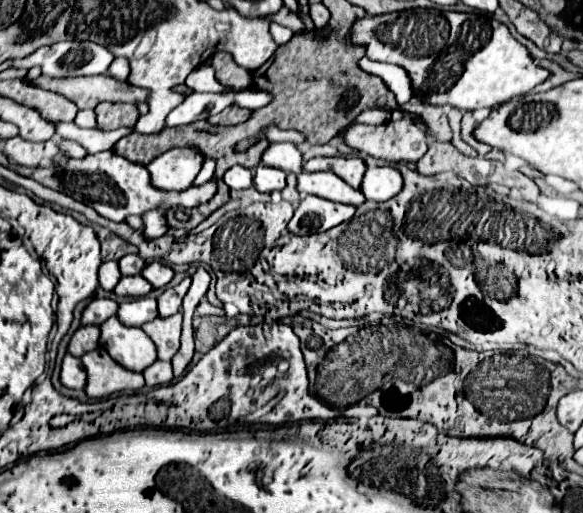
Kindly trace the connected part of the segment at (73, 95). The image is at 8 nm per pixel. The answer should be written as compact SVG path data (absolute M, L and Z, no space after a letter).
M87 75L87 77L71 77L71 79L51 79L51 77L37 77L35 81L35 87L43 87L47 91L55 91L63 97L67 97L69 101L73 101L79 109L95 109L97 103L103 103L103 101L121 101L121 103L141 103L141 101L147 101L147 91L145 89L139 89L139 87L131 87L123 81L117 81L109 75Z

